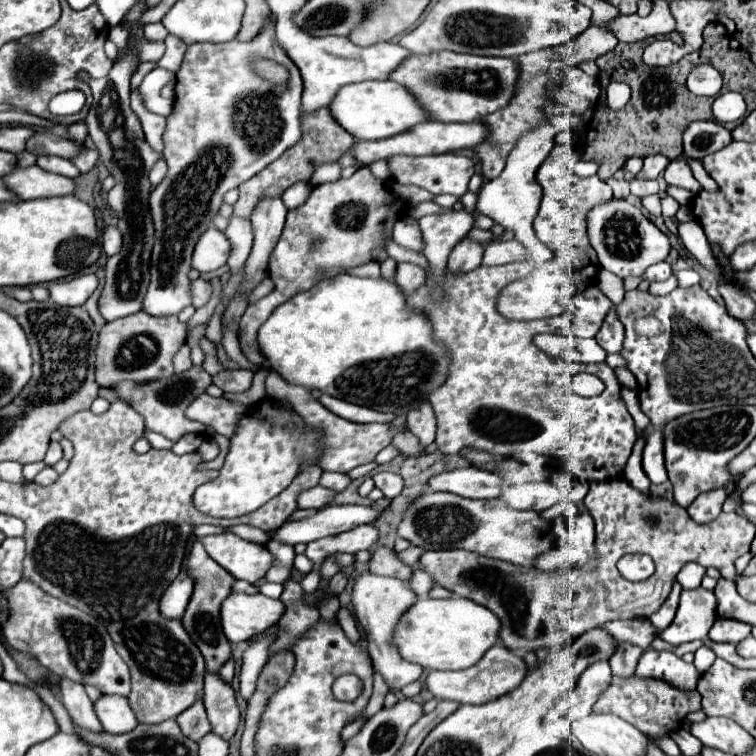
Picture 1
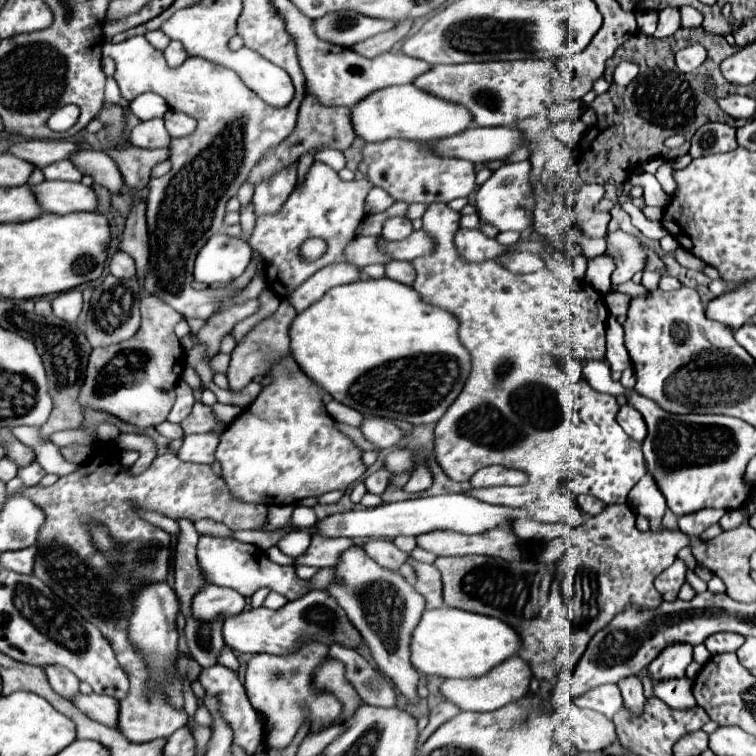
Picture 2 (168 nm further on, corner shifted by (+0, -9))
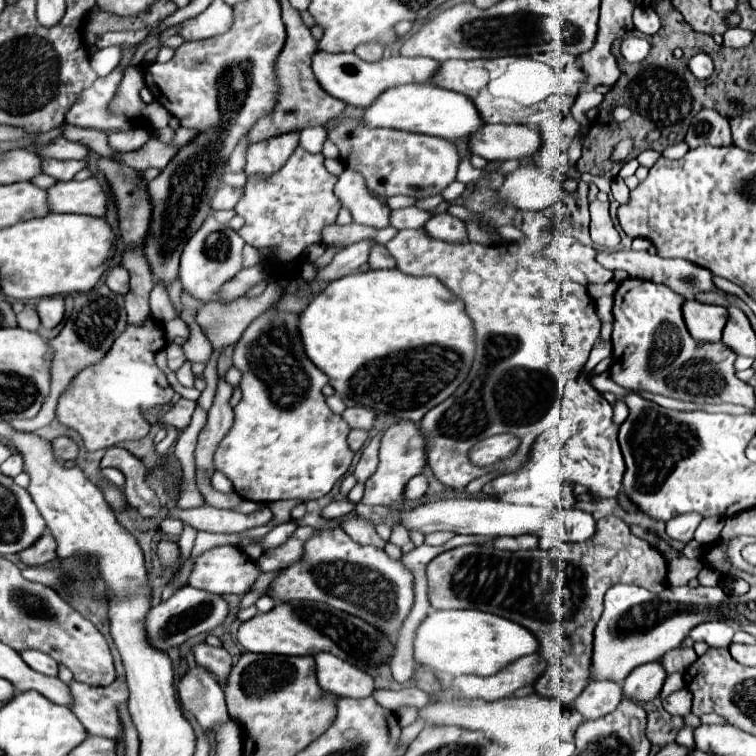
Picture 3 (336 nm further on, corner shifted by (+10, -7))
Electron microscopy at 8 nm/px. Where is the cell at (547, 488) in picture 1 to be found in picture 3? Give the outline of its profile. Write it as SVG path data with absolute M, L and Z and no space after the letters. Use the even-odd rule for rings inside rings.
M557 509L551 517L565 521L565 541L581 543L595 533L595 519L581 509Z

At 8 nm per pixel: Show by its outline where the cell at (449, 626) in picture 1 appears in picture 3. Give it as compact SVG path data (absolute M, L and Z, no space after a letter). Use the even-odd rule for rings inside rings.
M431 611L415 633L417 665L437 673L493 675L523 655L537 651L537 639L525 627L481 611Z

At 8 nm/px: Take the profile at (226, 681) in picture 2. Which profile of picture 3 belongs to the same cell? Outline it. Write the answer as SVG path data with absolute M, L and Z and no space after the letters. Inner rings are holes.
M199 643L193 649L195 655L195 663L205 667L223 687L227 683L225 677L229 677L231 673L231 655L223 649L223 647L209 647L207 643Z

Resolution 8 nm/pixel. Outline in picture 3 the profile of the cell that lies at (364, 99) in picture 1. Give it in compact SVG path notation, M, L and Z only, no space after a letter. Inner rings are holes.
M407 83L387 89L369 105L363 113L363 125L367 127L387 127L409 133L425 133L433 137L443 137L449 141L465 139L483 125L475 105L461 93L435 87L431 83Z

